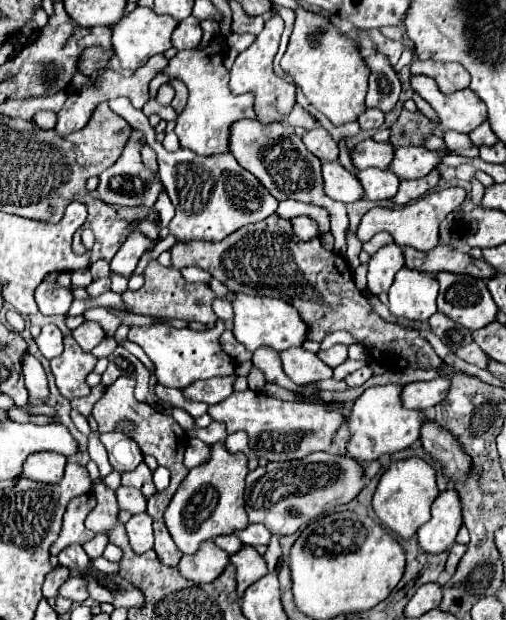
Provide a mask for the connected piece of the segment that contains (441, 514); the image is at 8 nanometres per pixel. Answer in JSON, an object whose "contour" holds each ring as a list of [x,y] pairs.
{"contour":[[[455,489],[439,493],[431,507],[431,519],[417,531],[417,539],[425,553],[443,553],[455,543],[455,535],[463,523],[463,505]]]}

